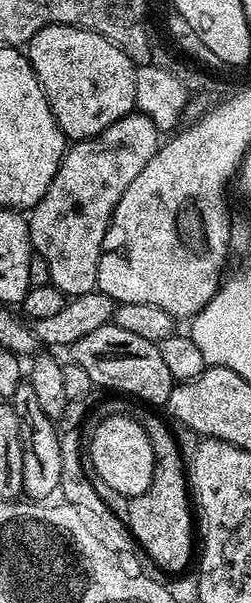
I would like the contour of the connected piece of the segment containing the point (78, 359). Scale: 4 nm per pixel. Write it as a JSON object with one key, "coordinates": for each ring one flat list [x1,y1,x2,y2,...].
{"coordinates":[[107,324,81,336,80,340,76,340,74,345,69,347,68,353,71,354,69,357,72,362,88,374,95,387,103,386,104,389,110,390,106,392,117,392,119,395,141,400,154,408,165,407,170,401,170,393,176,383,172,372,168,372,163,358,160,357,157,342,143,340,141,336,135,336,124,328]]}

